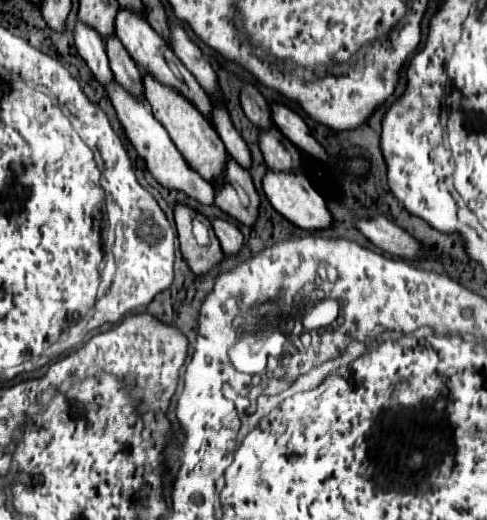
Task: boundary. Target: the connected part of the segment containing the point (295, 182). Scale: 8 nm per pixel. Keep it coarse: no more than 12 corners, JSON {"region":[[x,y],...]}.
{"region":[[266,170],[264,194],[302,230],[328,230],[324,196],[300,172]]}

